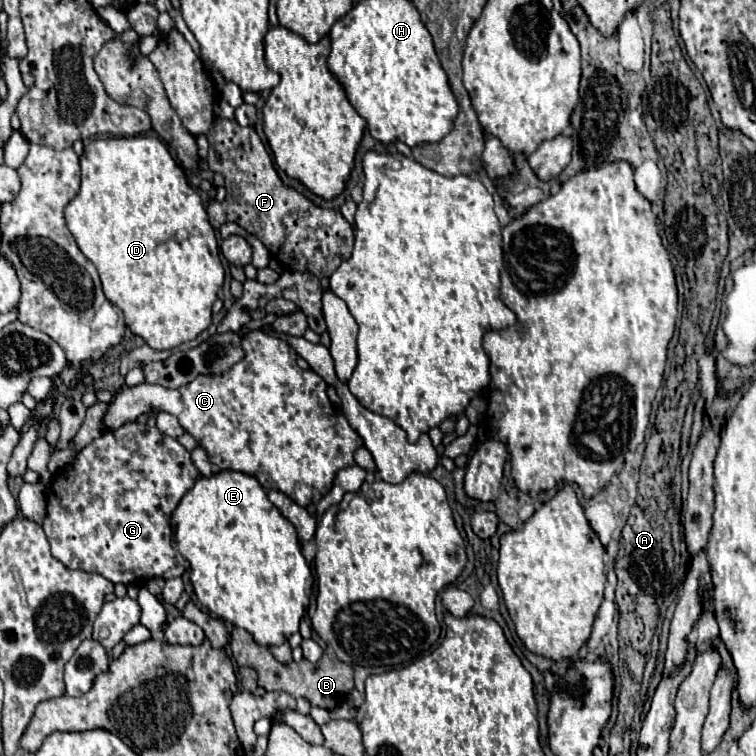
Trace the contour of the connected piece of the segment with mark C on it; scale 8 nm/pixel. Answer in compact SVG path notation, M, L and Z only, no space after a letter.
M252 330L242 338L242 350L246 356L218 376L202 374L190 384L174 390L146 382L128 388L116 398L114 404L108 406L104 424L114 430L126 422L134 422L142 414L150 414L152 410L168 412L176 416L180 426L196 438L198 446L206 450L208 460L214 466L220 470L238 470L254 476L264 490L280 490L298 506L308 508L332 490L338 470L354 466L354 450L364 446L364 442L348 424L346 416L332 406L326 394L328 384L316 372L302 370L296 364L296 352L288 342L268 336L262 330Z

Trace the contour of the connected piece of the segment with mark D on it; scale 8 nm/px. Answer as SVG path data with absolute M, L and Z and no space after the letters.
M134 136L134 138L98 138L92 140L84 146L84 154L80 156L80 166L82 166L82 182L80 182L80 190L76 192L76 196L66 204L64 208L64 218L68 224L68 230L72 232L78 248L84 252L84 256L88 260L94 262L94 266L98 268L100 280L102 280L102 288L106 298L118 306L124 312L124 320L126 326L136 334L142 336L146 340L148 346L152 346L154 350L170 350L176 348L182 342L188 342L192 338L196 338L202 330L206 330L212 322L212 304L218 296L218 290L222 288L225 278L225 271L218 256L218 242L216 242L216 234L214 228L208 222L208 214L202 206L200 196L190 188L190 184L186 182L184 170L182 166L172 158L170 150L166 148L166 144L156 138L156 136Z

